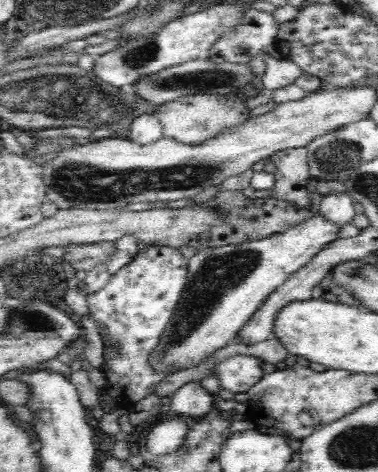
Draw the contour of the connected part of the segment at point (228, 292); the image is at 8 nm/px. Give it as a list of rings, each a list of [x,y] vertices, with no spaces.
[[[310,211],[306,220],[281,234],[238,245],[200,248],[187,261],[187,282],[155,357],[163,361],[178,358],[180,362],[191,362],[204,351],[228,345],[267,296],[327,245],[339,240],[339,232],[349,224],[352,220],[341,225],[341,221],[331,221],[323,212]]]

